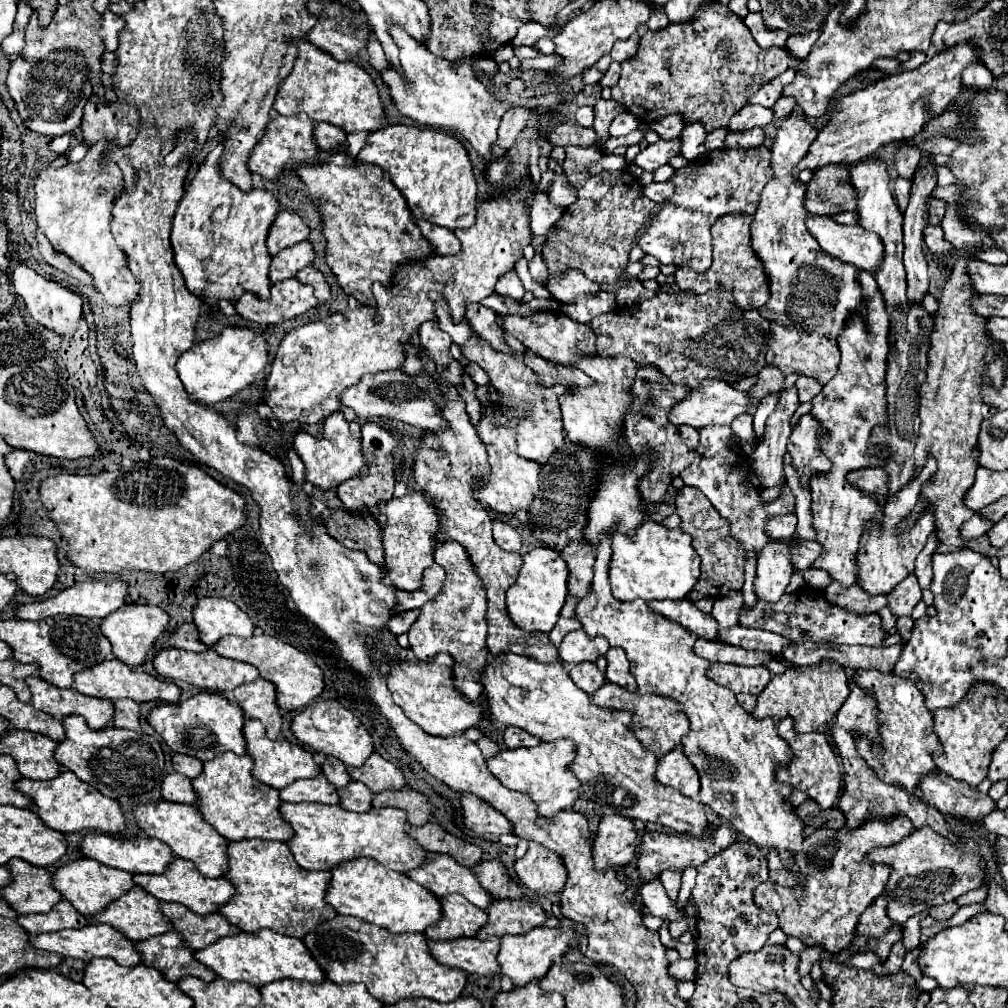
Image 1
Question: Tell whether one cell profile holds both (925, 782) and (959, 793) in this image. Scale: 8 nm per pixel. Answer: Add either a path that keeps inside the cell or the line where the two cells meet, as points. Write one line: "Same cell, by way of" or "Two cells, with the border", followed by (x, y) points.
Same cell, by way of (942, 791)

